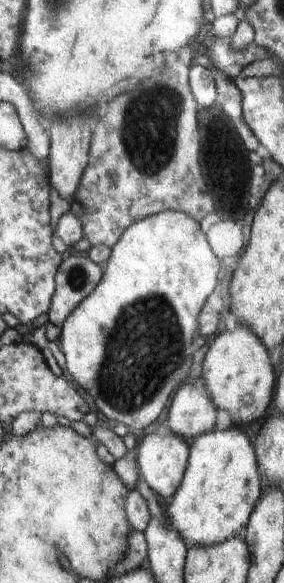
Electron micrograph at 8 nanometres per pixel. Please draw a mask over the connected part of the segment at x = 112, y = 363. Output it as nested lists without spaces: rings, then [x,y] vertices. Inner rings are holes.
[[[162,211],[131,224],[111,248],[105,267],[102,282],[63,324],[57,356],[72,378],[92,396],[102,415],[122,422],[131,431],[144,430],[162,414],[170,394],[190,372],[190,346],[198,334],[204,302],[218,284],[220,260],[194,217],[180,211]]]

